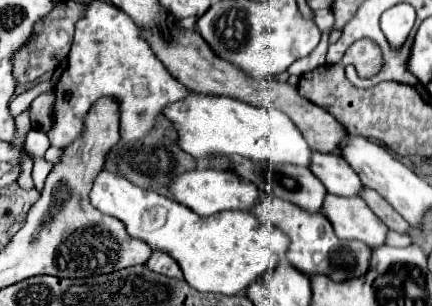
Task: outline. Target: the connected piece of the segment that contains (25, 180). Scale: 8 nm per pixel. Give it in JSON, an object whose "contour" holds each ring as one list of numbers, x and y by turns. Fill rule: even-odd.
{"contour":[[23,157,21,161,19,161,19,165,21,165,21,177,17,177,17,183,23,187,23,189,31,189,33,187,33,177,31,177,31,161,27,159,27,157]]}

